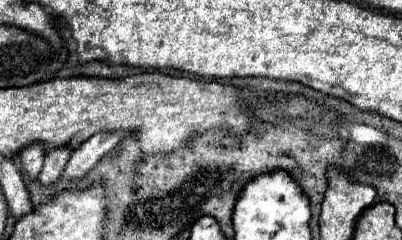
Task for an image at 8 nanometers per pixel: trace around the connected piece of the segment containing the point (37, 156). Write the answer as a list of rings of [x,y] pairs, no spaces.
[[[31,144],[31,148],[23,148],[23,152],[19,154],[21,160],[21,170],[25,172],[25,176],[29,180],[35,180],[39,174],[39,168],[43,166],[43,144]]]

